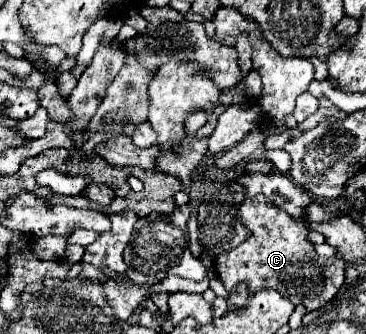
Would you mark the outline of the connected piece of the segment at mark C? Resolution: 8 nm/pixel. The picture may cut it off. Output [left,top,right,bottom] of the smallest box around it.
[215,194,345,312]

